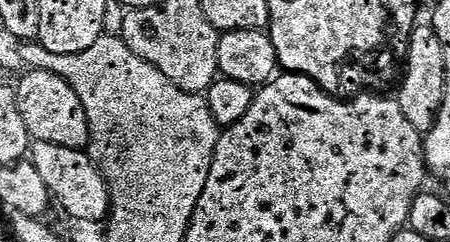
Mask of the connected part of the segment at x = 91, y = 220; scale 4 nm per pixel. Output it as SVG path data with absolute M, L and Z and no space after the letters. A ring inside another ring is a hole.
M32 140L30 144L30 162L42 174L42 182L46 182L48 193L53 201L72 220L81 220L84 224L103 225L110 211L108 184L104 175L92 162L87 151L66 146L54 146L50 142Z

